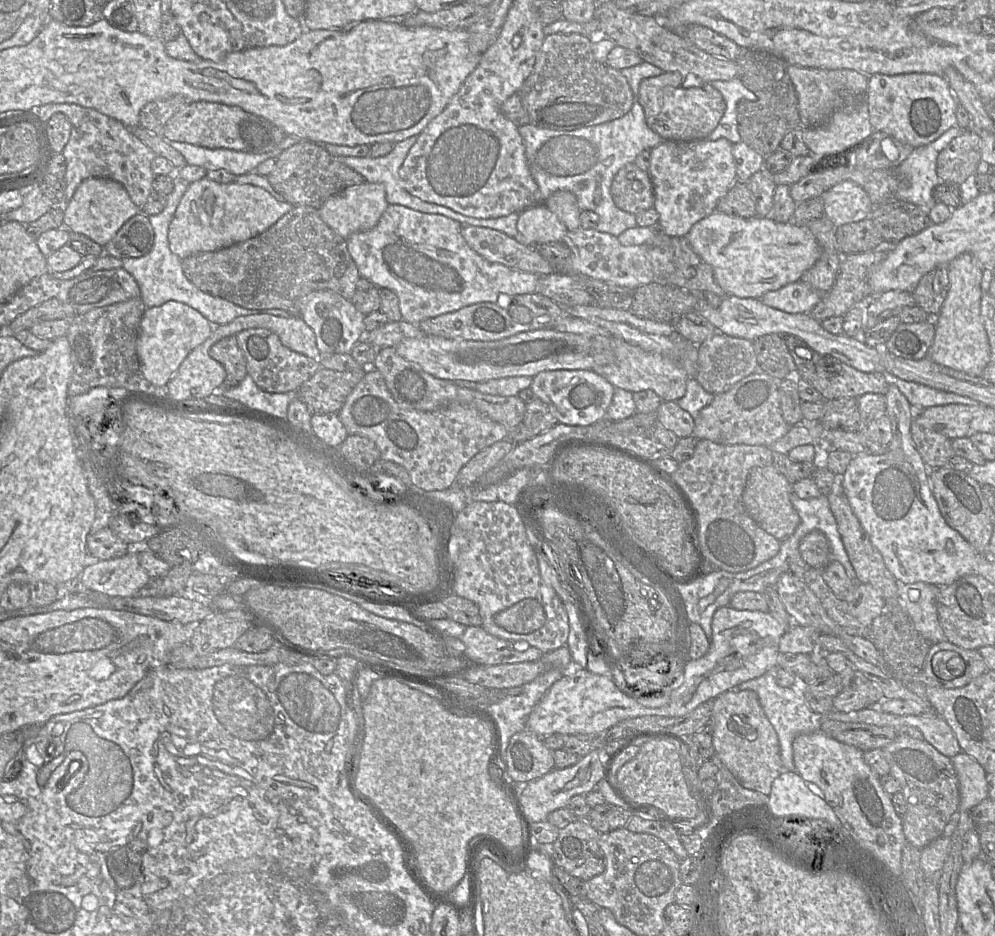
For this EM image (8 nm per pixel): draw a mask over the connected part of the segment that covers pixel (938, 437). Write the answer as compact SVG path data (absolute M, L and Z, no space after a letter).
M916 417L911 422L911 437L929 470L947 466L948 460L955 455L951 448L951 439L919 425Z

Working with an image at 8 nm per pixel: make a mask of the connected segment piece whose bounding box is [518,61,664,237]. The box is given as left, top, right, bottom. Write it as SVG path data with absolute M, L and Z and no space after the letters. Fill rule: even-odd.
M643 61L641 64L620 70L633 93L633 104L624 116L594 126L572 131L557 131L538 128L530 123L518 127L524 142L530 173L541 193L541 203L554 192L563 190L573 193L581 211L596 213L599 221L596 229L618 237L627 229L634 228L636 215L620 210L613 202L610 187L617 172L626 164L634 163L644 150L651 150L664 140L652 131L645 119L644 110L638 102L640 82L645 78L659 76L663 71ZM600 190L602 201L594 202L594 192Z

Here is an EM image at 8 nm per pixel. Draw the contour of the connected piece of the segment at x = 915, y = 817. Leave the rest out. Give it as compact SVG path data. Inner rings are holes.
M899 733L893 742L881 749L906 802L907 812L903 818L906 841L923 849L942 836L946 824L958 810L959 786L951 759L927 741L914 739L906 733Z

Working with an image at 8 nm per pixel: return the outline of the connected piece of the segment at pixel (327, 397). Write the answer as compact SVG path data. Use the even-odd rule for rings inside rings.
M321 366L296 390L311 414L339 413L354 387L364 378L366 367L335 371Z

